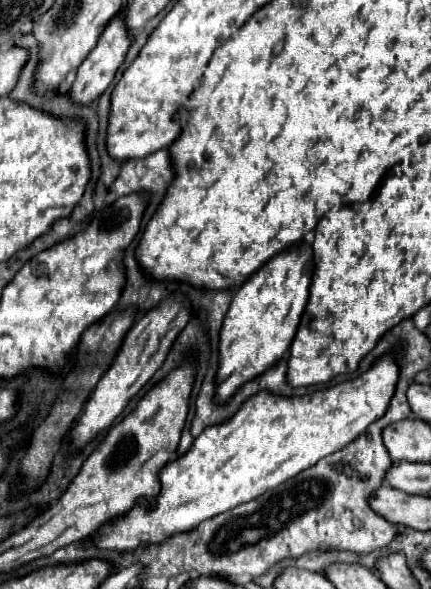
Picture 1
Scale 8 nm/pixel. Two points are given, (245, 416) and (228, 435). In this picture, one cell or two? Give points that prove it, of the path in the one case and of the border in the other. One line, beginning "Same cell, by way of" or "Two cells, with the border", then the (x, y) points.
Same cell, by way of (234, 426)

